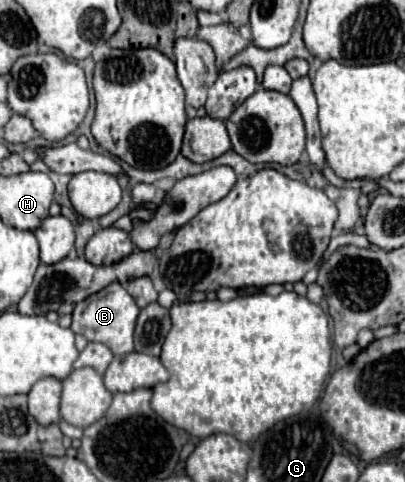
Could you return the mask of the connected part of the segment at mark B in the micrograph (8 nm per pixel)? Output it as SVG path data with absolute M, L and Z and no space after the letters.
M112 282L110 286L102 288L100 292L92 294L90 298L86 298L74 306L72 330L76 334L82 334L90 342L106 344L110 350L114 350L116 356L128 354L130 350L134 350L132 334L134 334L138 312L140 312L140 308L136 306L134 298L126 292L126 288L120 282Z

